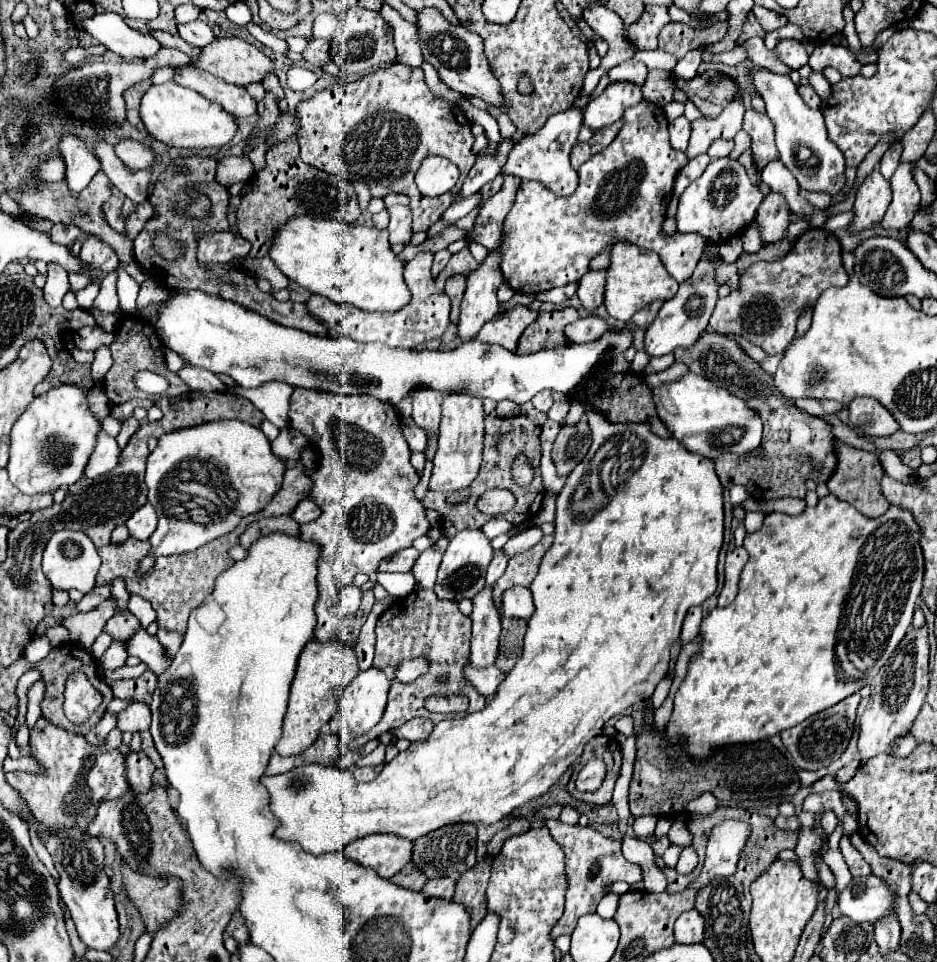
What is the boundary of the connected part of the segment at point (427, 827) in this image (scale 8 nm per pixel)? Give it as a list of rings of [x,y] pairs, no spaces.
[[[592,411],[588,415],[588,425],[592,431],[592,445],[586,457],[568,475],[568,481],[556,499],[554,543],[546,551],[540,563],[540,571],[530,585],[536,611],[528,621],[522,657],[518,659],[514,669],[506,675],[506,679],[500,683],[496,697],[478,713],[440,721],[428,739],[416,741],[406,751],[400,751],[390,763],[386,763],[382,773],[370,783],[356,783],[352,771],[348,769],[336,769],[318,763],[302,765],[280,775],[264,777],[262,785],[266,785],[270,793],[270,809],[282,821],[282,825],[276,829],[276,837],[284,841],[296,841],[302,845],[304,851],[320,855],[330,851],[342,851],[352,839],[360,839],[370,833],[394,833],[414,841],[430,831],[436,831],[452,823],[498,823],[500,819],[508,817],[514,809],[548,793],[548,789],[562,777],[562,773],[582,755],[584,745],[592,737],[600,735],[602,725],[610,717],[622,713],[624,709],[632,707],[638,701],[648,699],[654,693],[658,681],[664,679],[668,673],[670,649],[672,643],[680,637],[680,627],[688,609],[704,603],[716,591],[716,563],[724,541],[722,485],[716,475],[714,463],[710,459],[696,453],[688,453],[688,449],[678,439],[662,439],[654,435],[648,423],[610,423],[602,415]]]

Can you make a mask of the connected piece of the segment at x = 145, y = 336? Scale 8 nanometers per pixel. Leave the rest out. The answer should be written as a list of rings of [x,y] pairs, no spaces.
[[[124,317],[124,321],[120,323],[120,327],[116,329],[116,339],[114,343],[110,345],[110,351],[112,351],[112,357],[114,357],[114,365],[110,367],[110,371],[106,373],[106,379],[104,379],[104,393],[108,397],[108,401],[112,405],[122,405],[126,401],[130,401],[132,397],[146,397],[146,393],[140,393],[134,383],[132,383],[132,375],[138,371],[138,369],[150,369],[154,373],[160,373],[164,375],[170,383],[174,383],[174,397],[178,395],[184,395],[188,393],[188,385],[174,373],[170,373],[164,365],[164,359],[162,359],[162,353],[160,353],[160,337],[156,335],[154,327],[150,323],[144,323],[140,319],[134,319],[134,317]]]

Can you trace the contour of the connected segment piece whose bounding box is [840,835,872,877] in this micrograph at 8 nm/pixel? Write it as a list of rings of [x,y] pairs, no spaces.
[[[844,835],[842,841],[840,841],[840,851],[842,851],[844,861],[846,861],[846,865],[848,865],[848,869],[850,869],[850,873],[852,873],[854,877],[858,877],[858,875],[870,875],[870,873],[872,873],[870,865],[864,861],[864,857],[860,855],[860,851],[856,851],[856,849],[850,845],[850,841],[848,841],[846,835]]]

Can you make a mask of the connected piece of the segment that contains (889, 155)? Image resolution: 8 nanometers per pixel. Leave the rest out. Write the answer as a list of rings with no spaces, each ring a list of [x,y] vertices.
[[[894,141],[894,143],[888,147],[888,151],[884,153],[884,157],[880,159],[880,173],[882,173],[886,179],[890,179],[890,177],[894,175],[896,167],[898,167],[898,163],[900,163],[902,149],[904,149],[902,143],[900,143],[900,141]]]

